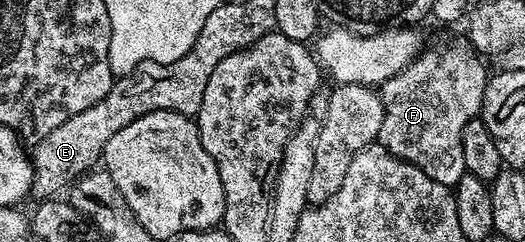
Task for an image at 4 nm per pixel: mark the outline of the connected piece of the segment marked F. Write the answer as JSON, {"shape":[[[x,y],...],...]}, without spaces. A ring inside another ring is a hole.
{"shape":[[[462,43],[437,47],[434,51],[422,50],[411,65],[407,65],[379,87],[385,110],[383,125],[377,134],[380,146],[386,147],[395,157],[423,169],[427,177],[450,189],[456,188],[457,182],[467,174],[463,161],[463,125],[480,116],[487,82],[485,67],[480,63],[482,60],[478,52],[474,51],[472,46]]]}

